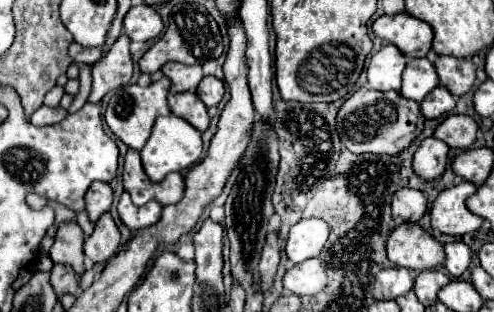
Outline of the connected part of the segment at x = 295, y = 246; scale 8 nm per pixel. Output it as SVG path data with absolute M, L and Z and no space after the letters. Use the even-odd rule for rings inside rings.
M301 219L291 227L287 239L287 257L291 263L301 263L305 259L317 257L327 243L329 225L323 219Z

